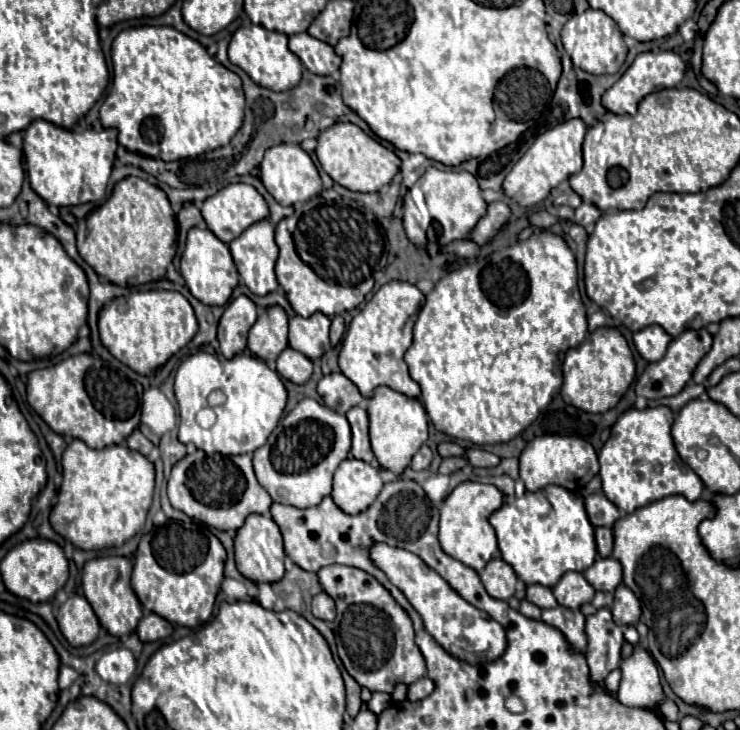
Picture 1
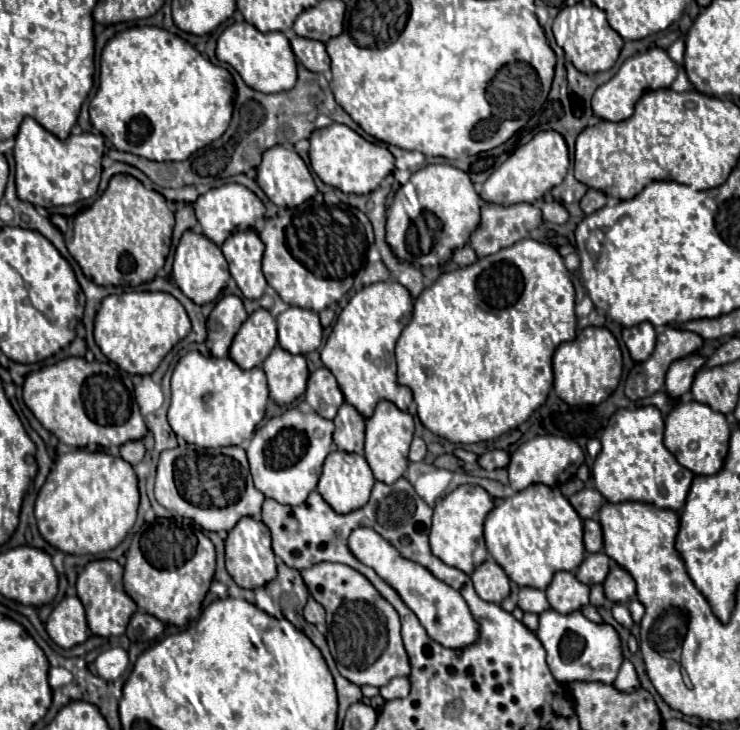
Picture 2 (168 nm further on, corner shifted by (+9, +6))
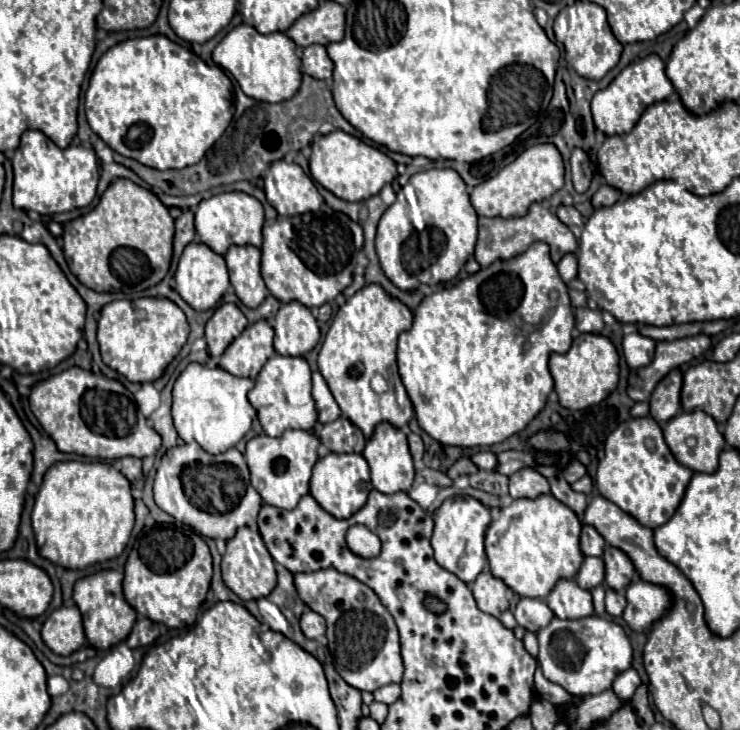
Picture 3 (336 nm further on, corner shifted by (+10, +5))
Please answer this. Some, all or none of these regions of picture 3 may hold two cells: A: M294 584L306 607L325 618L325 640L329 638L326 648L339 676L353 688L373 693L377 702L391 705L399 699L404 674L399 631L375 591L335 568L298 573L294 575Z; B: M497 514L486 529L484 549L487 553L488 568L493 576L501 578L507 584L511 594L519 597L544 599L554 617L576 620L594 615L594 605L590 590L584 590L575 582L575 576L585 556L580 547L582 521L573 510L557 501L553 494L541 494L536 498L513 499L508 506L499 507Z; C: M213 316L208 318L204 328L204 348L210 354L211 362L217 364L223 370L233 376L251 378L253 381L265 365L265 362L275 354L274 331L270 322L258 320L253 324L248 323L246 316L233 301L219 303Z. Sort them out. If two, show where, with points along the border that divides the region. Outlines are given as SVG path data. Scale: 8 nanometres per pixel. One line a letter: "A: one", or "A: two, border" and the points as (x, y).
A: two, border (399, 683), (387, 683), (377, 687), (372, 692)
B: two, border (573, 579), (561, 578), (544, 598)
C: two, border (248, 323), (224, 350), (217, 363)

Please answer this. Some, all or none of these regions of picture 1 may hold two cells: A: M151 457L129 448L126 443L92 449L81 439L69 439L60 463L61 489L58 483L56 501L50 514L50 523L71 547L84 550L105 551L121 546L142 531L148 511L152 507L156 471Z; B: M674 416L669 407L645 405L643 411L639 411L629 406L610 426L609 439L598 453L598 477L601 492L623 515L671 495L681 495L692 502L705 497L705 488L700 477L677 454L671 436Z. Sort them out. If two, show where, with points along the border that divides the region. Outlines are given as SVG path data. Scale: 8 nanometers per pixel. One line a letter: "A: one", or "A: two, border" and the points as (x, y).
A: one
B: one

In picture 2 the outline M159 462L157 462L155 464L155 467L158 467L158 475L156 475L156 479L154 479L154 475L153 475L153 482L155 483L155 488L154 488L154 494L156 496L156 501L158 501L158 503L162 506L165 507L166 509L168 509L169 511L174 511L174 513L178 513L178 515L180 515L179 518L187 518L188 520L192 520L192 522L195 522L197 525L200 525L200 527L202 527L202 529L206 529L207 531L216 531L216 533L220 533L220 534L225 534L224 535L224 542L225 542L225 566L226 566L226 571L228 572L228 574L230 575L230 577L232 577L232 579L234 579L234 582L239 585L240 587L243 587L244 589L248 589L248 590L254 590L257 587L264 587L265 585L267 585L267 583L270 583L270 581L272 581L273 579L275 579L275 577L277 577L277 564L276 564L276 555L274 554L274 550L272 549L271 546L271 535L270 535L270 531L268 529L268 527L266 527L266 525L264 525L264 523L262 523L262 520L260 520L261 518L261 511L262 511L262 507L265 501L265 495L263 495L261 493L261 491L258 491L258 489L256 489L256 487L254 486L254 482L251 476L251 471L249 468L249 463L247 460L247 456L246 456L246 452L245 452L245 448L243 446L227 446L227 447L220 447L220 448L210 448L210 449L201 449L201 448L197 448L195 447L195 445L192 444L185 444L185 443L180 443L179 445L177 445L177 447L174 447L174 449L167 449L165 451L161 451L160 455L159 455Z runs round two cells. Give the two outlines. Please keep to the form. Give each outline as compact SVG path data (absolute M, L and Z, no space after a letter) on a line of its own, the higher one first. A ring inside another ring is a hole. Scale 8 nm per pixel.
M182 442L174 449L161 451L159 456L159 462L155 464L155 467L158 467L156 479L153 475L156 501L169 511L178 513L179 518L192 520L202 529L206 529L206 532L216 531L218 534L230 532L243 517L261 518L265 495L254 486L243 446L201 449Z
M243 517L224 535L226 571L234 582L244 589L264 587L277 577L276 555L271 546L268 527L259 518Z

